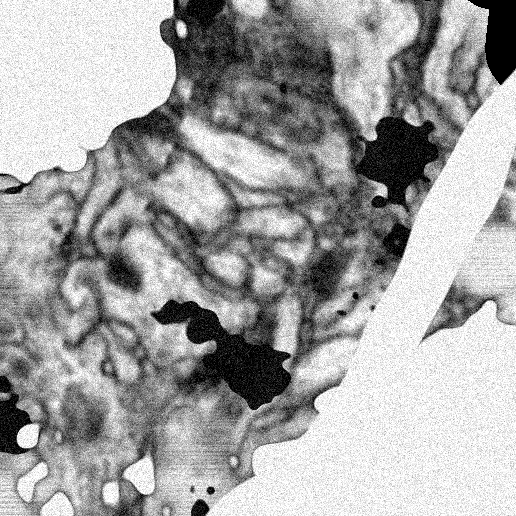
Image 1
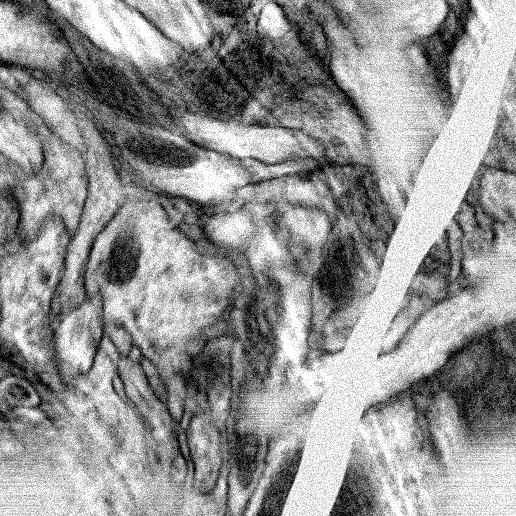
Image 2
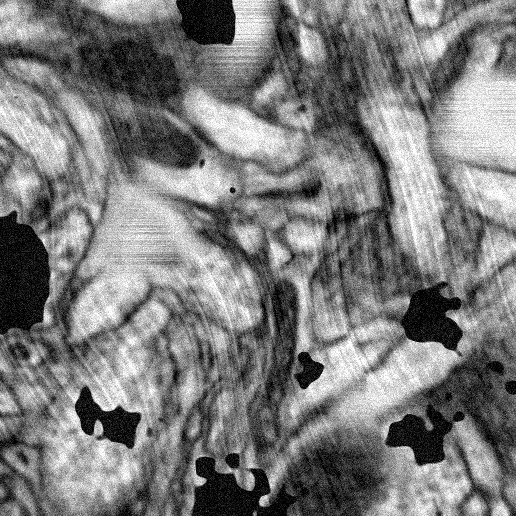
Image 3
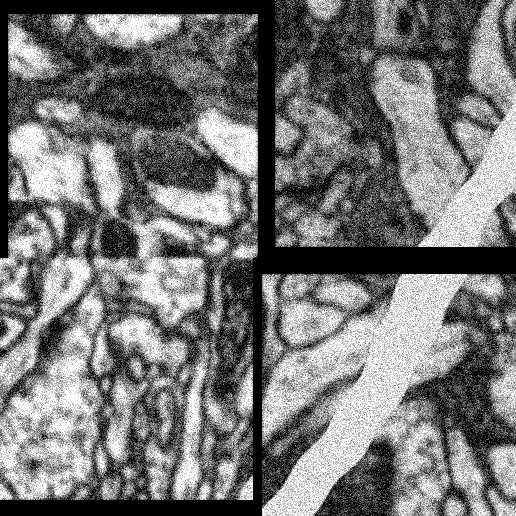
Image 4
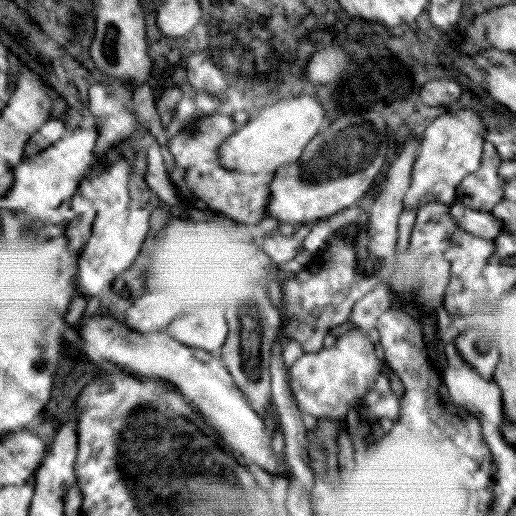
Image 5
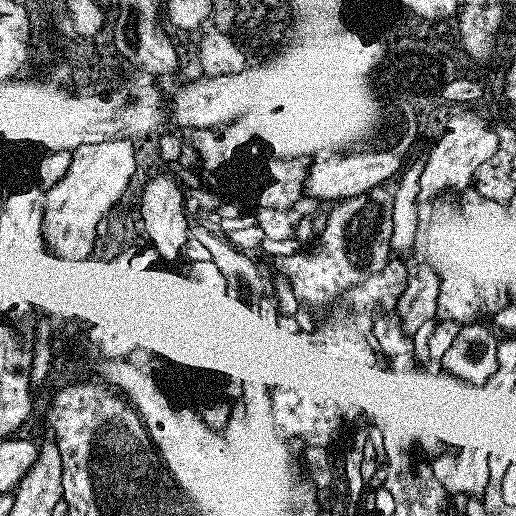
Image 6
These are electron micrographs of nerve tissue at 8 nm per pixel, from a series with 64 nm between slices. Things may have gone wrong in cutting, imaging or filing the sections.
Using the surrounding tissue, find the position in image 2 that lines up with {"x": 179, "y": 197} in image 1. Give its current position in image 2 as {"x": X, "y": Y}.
{"x": 198, "y": 183}

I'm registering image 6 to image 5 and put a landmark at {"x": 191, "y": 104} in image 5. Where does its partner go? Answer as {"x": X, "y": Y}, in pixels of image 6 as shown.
{"x": 212, "y": 93}

